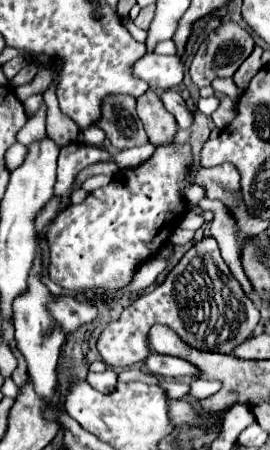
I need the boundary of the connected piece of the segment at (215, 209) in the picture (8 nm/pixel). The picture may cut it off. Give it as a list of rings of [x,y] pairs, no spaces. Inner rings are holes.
[[[202,199],[200,203],[196,203],[196,207],[214,213],[214,221],[210,225],[212,237],[218,241],[220,251],[222,251],[222,257],[224,257],[226,265],[230,267],[232,275],[238,279],[240,287],[250,297],[254,289],[252,289],[252,283],[248,281],[248,277],[246,277],[246,273],[244,273],[244,269],[240,265],[240,249],[238,249],[238,243],[236,243],[234,219],[230,217],[230,211],[220,201],[210,201],[210,199]]]

